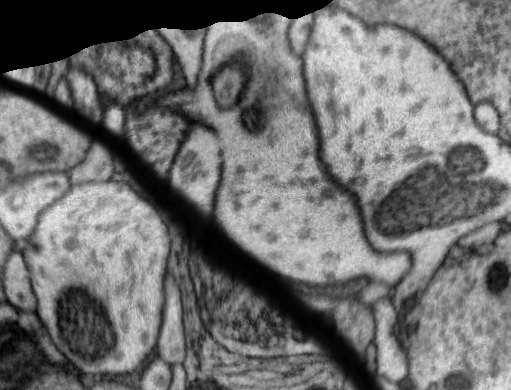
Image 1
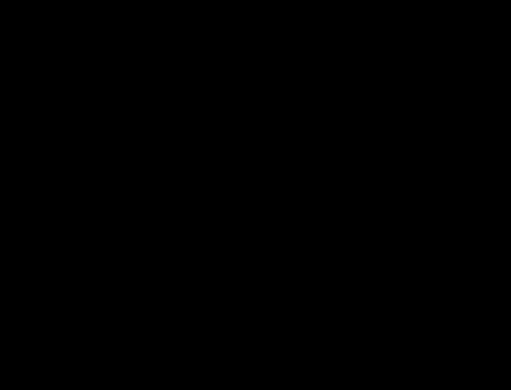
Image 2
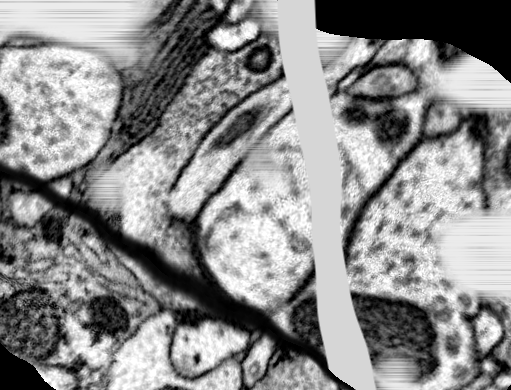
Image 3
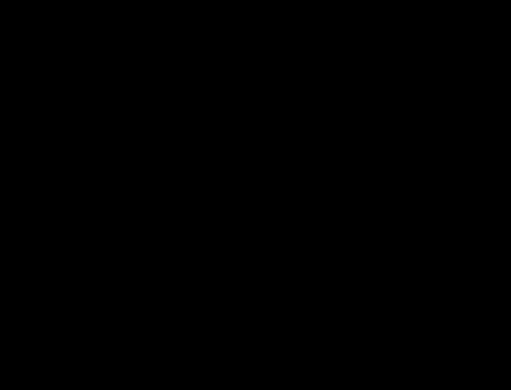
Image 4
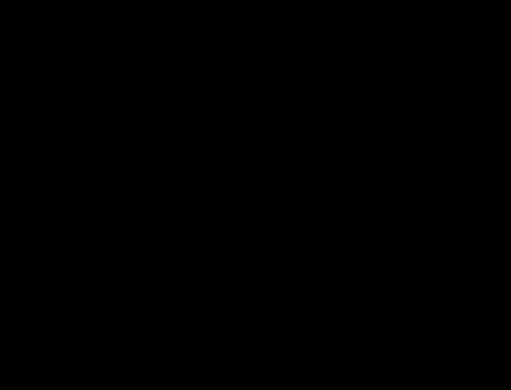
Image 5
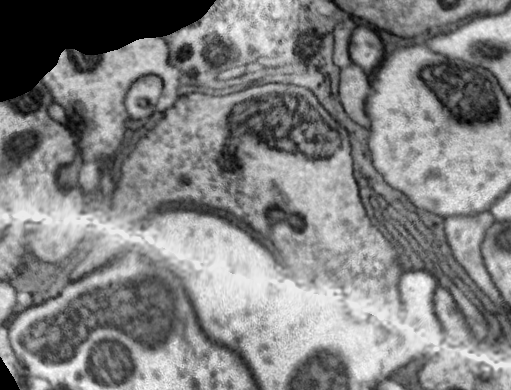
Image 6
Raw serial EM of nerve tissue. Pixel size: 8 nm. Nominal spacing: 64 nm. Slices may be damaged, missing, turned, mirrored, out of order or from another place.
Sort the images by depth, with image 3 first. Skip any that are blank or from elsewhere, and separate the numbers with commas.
3, 1, 6

